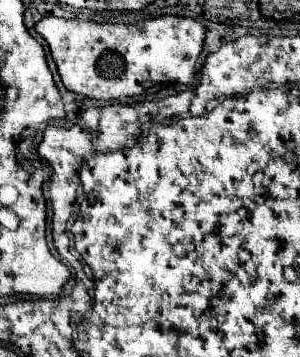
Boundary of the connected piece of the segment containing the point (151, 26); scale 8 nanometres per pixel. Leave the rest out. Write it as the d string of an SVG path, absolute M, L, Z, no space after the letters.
M46 16L36 24L36 32L48 42L64 86L92 100L122 100L122 98L144 94L154 84L166 84L166 82L192 84L194 72L196 72L196 60L204 44L204 26L194 18L180 18L180 16L158 16L138 24L128 24L128 26Z

